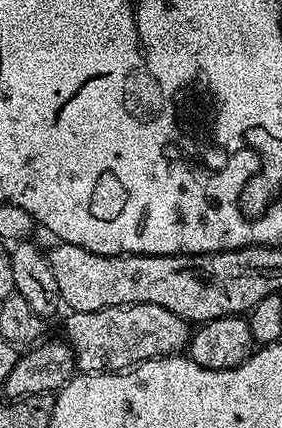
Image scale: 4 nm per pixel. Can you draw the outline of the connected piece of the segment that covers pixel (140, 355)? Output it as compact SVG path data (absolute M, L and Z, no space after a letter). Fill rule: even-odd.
M135 304L103 308L99 312L72 311L65 322L64 341L73 351L76 369L83 374L120 372L152 358L177 356L189 345L190 323L159 308L159 304Z

